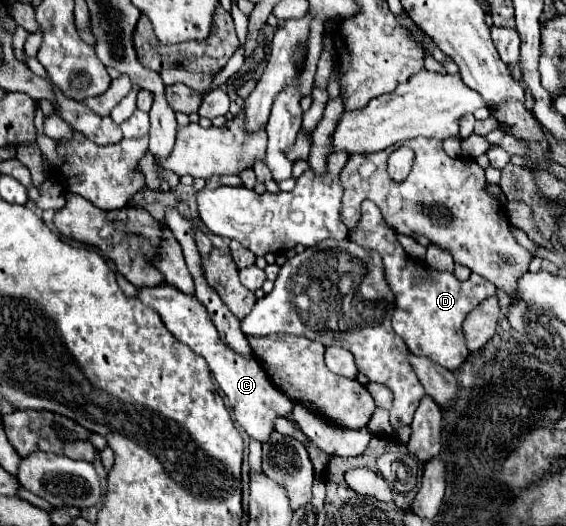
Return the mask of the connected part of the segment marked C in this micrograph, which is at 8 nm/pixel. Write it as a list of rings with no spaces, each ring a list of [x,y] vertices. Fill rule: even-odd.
[[[164,282],[164,286],[140,288],[138,298],[146,306],[154,308],[160,314],[164,326],[180,342],[188,344],[196,354],[200,354],[208,362],[212,376],[216,378],[216,382],[220,384],[220,388],[224,390],[224,394],[230,402],[230,408],[234,412],[236,422],[250,434],[250,438],[254,438],[258,442],[268,442],[270,434],[274,432],[274,420],[276,418],[288,418],[292,414],[294,402],[288,398],[286,392],[278,390],[278,386],[274,386],[274,382],[270,382],[270,376],[260,366],[260,362],[254,358],[250,360],[250,358],[230,350],[222,342],[214,322],[210,320],[208,310],[204,308],[204,304],[196,296],[182,294],[176,286],[170,286]],[[236,410],[244,410],[244,412],[236,412]]]

